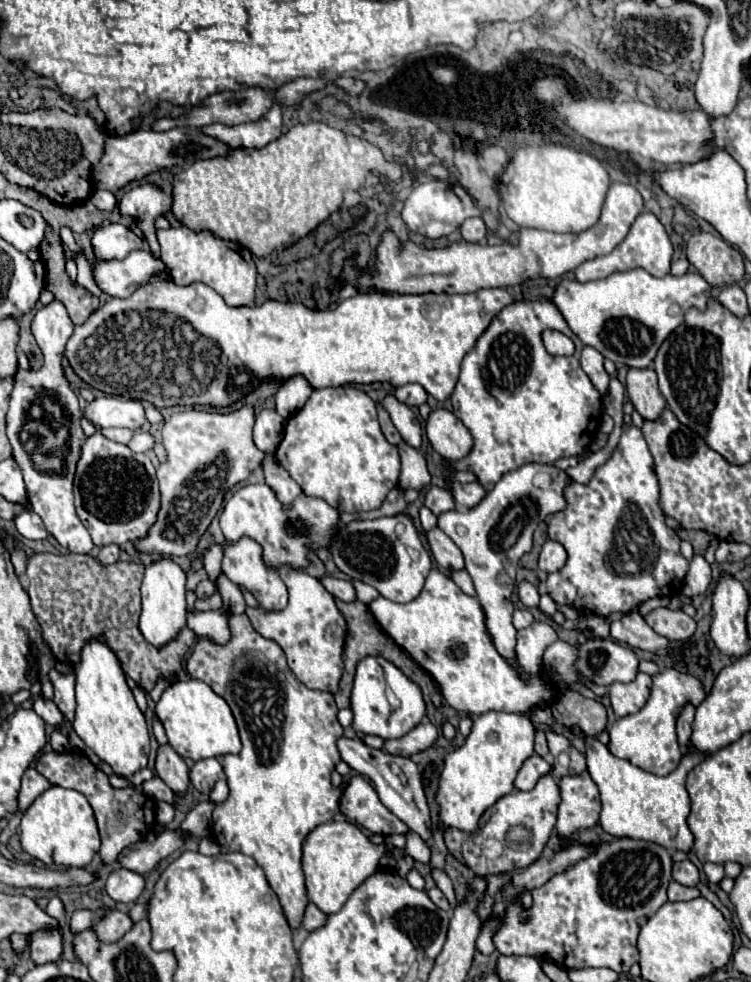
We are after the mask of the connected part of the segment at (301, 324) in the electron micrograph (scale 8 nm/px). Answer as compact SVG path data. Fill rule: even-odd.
M156 274L152 276L146 284L138 286L134 294L126 300L120 298L110 298L104 306L100 306L84 324L76 326L74 336L70 338L66 346L66 358L70 360L72 368L78 372L78 376L92 388L106 392L106 394L118 394L124 398L134 398L134 400L148 400L156 408L166 408L166 406L194 406L194 404L212 404L212 406L228 406L236 400L240 400L246 392L250 392L262 378L274 376L288 380L294 374L304 374L306 380L310 382L312 388L322 388L322 386L344 386L344 384L372 384L372 382L390 382L392 386L402 386L408 382L418 382L426 388L430 396L436 400L444 400L452 394L458 374L460 374L460 364L462 358L474 348L478 338L484 334L484 330L490 326L494 316L508 304L514 304L514 298L506 288L488 288L488 290L478 290L474 294L422 294L422 296L402 296L402 294L380 294L380 292L366 292L366 294L356 294L354 298L344 300L338 304L334 310L308 310L302 304L280 304L280 302L266 302L262 306L252 306L252 308L230 308L224 298L214 292L210 286L176 286L166 274Z

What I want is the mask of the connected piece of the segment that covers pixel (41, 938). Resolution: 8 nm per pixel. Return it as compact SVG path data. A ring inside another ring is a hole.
M56 928L38 930L30 936L30 940L32 940L30 958L34 960L34 964L56 962L62 956L62 936L58 934Z

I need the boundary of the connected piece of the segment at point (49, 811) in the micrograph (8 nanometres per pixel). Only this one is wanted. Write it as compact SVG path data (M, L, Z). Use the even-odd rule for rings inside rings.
M52 786L32 802L32 806L22 816L20 830L20 844L24 852L48 866L56 864L66 868L84 868L92 862L100 848L100 834L92 806L80 792L62 786Z

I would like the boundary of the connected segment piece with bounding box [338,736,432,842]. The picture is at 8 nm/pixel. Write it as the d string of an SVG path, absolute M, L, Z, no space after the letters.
M340 738L338 740L338 752L342 756L342 760L356 770L358 774L366 774L372 782L374 788L382 800L382 804L396 814L412 832L416 832L424 842L432 840L432 818L430 818L430 808L426 802L426 794L420 782L420 766L416 762L412 762L410 758L402 758L402 756L392 756L386 754L382 750L376 748L368 748L362 740L352 740L352 738Z

